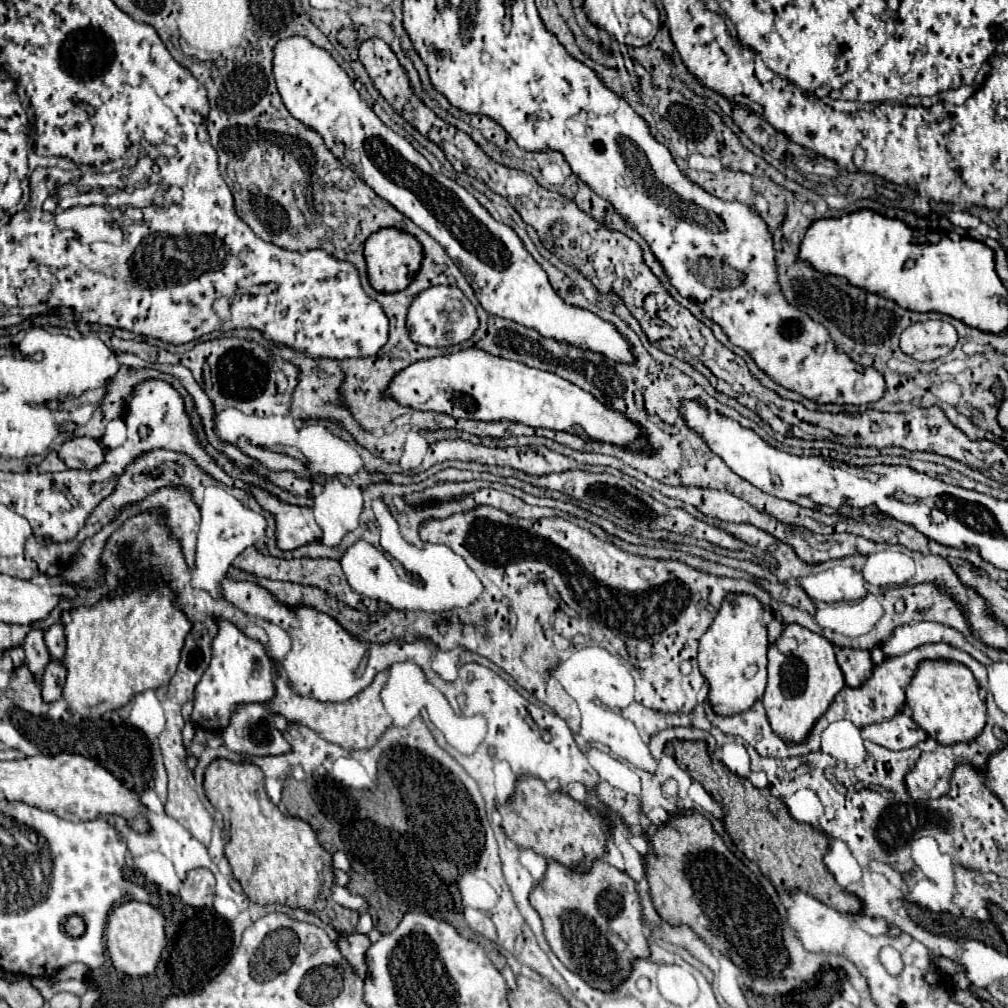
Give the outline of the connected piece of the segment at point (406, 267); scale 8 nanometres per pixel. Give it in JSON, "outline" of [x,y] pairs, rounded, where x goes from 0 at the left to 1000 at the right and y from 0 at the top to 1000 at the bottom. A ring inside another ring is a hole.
{"outline":[[[380,226],[372,232],[368,232],[362,240],[360,252],[362,252],[362,260],[364,260],[366,282],[374,290],[402,288],[418,264],[418,242],[410,234],[406,234],[394,226]]]}

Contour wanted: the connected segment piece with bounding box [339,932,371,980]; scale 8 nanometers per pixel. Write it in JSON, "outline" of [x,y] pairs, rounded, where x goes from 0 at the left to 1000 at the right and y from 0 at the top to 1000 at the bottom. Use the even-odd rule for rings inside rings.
{"outline":[[[348,927],[348,929],[336,929],[336,942],[342,948],[342,952],[352,960],[354,968],[362,972],[364,968],[364,956],[362,956],[362,944],[366,942],[368,935],[362,927]]]}

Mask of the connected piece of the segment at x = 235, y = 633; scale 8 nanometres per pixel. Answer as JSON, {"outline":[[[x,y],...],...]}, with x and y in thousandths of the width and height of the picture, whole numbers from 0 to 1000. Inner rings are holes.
{"outline":[[[215,613],[215,621],[217,625],[209,639],[209,659],[193,681],[193,702],[189,708],[189,716],[207,726],[221,726],[237,698],[265,698],[273,690],[273,657],[263,641],[243,631],[231,617],[223,613]]]}

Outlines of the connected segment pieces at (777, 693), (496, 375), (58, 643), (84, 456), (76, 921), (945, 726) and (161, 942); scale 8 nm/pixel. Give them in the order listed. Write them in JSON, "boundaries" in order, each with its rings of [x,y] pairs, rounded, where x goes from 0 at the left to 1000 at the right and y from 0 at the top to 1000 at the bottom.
{"boundaries":[[[[781,619],[777,633],[791,635],[791,643],[781,651],[773,647],[771,639],[763,643],[763,675],[757,690],[757,700],[765,724],[783,740],[797,738],[811,714],[820,706],[828,690],[838,683],[838,673],[828,655],[828,645],[822,635],[813,629],[807,629],[793,619]]],[[[475,345],[451,351],[414,357],[396,367],[386,379],[380,395],[420,409],[439,409],[449,415],[465,417],[505,417],[529,425],[547,425],[570,431],[578,437],[602,438],[618,446],[646,450],[648,444],[640,427],[620,411],[596,401],[590,393],[576,387],[553,371],[527,365],[523,361],[483,351]]],[[[53,619],[47,627],[45,627],[45,641],[51,649],[53,657],[59,657],[64,649],[64,627],[63,627],[63,619]]],[[[72,435],[61,442],[59,454],[68,464],[94,466],[102,460],[102,444],[92,435]]],[[[68,909],[66,917],[64,917],[64,923],[70,929],[80,929],[80,925],[82,925],[82,913],[80,913],[80,909]]],[[[939,655],[914,657],[910,669],[900,683],[900,700],[906,704],[906,714],[932,738],[943,740],[951,736],[965,736],[977,722],[979,702],[971,692],[971,679],[963,665],[955,659]]],[[[130,893],[110,903],[104,931],[106,931],[106,942],[114,944],[112,958],[118,964],[128,966],[128,968],[146,968],[154,964],[156,954],[166,935],[164,933],[164,911],[150,897],[140,897],[136,893]]]]}

